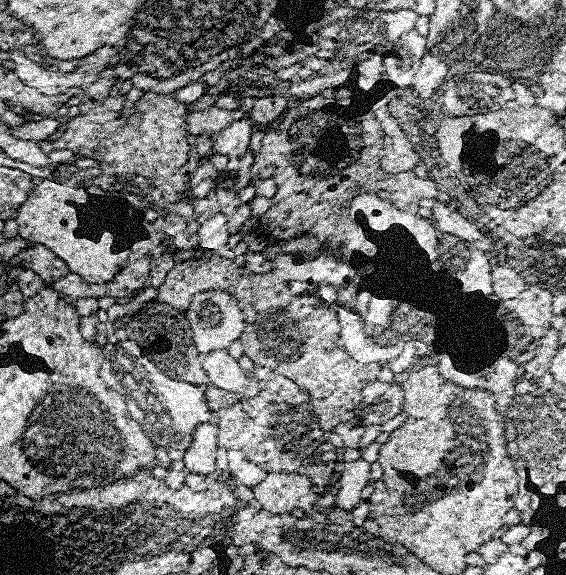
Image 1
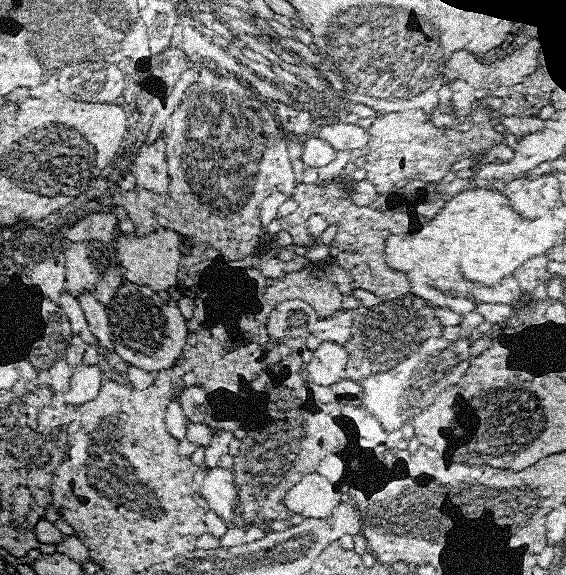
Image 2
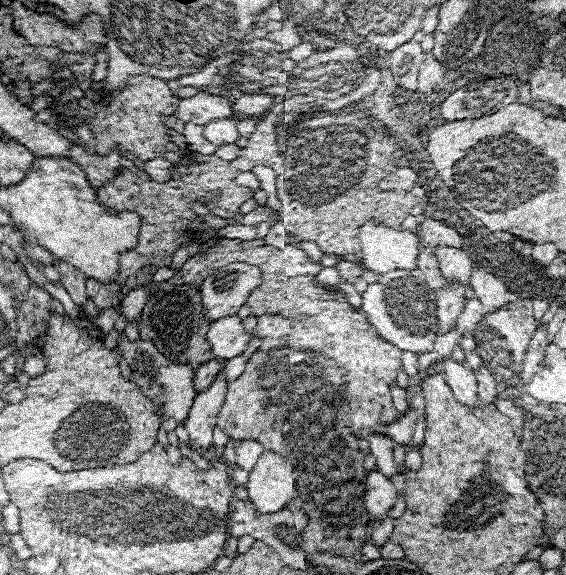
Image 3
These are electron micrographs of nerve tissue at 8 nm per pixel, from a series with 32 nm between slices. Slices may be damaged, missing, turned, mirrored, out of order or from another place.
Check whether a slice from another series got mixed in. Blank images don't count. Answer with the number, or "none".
none

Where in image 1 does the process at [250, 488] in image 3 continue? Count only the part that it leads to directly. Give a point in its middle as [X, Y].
[280, 494]

